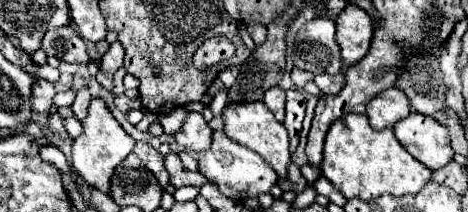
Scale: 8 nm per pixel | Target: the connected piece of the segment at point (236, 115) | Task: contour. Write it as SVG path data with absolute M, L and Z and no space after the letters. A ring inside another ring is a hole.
M261 101L227 105L223 111L223 121L225 121L225 133L229 139L233 139L235 143L245 145L245 147L253 149L255 153L259 153L275 169L279 179L283 179L287 175L287 165L291 163L287 129L273 117L271 111L267 111L267 107Z

